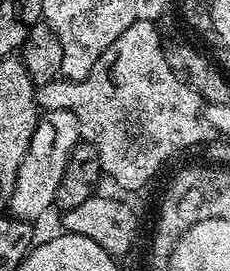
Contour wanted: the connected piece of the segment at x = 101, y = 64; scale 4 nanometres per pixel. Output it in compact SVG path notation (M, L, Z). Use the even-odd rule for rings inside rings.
M137 21L97 57L93 69L79 83L70 79L55 78L50 83L41 83L35 87L35 106L44 112L68 111L79 123L82 138L87 139L93 148L104 176L107 175L119 187L135 191L143 187L159 171L159 166L166 159L174 157L178 151L191 147L194 143L202 144L208 138L209 128L203 121L204 102L198 93L184 83L169 69L163 52L164 36L159 35L152 21Z

